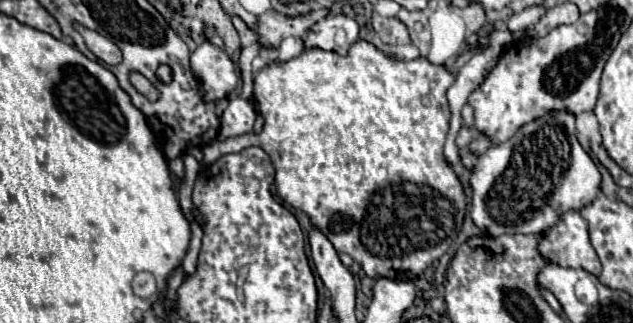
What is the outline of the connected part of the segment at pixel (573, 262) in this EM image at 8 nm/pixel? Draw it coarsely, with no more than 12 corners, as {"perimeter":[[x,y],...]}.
{"perimeter":[[578,211],[564,213],[538,249],[560,267],[602,271]]}

